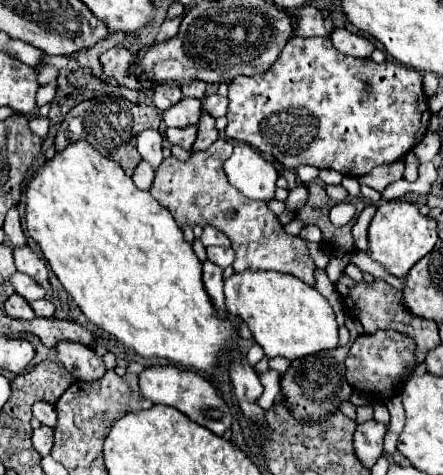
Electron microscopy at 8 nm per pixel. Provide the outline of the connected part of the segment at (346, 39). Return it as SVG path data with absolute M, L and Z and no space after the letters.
M335 29L329 39L333 41L333 47L337 51L341 51L343 55L351 55L351 57L369 57L371 51L375 49L369 39L355 35L349 29Z

